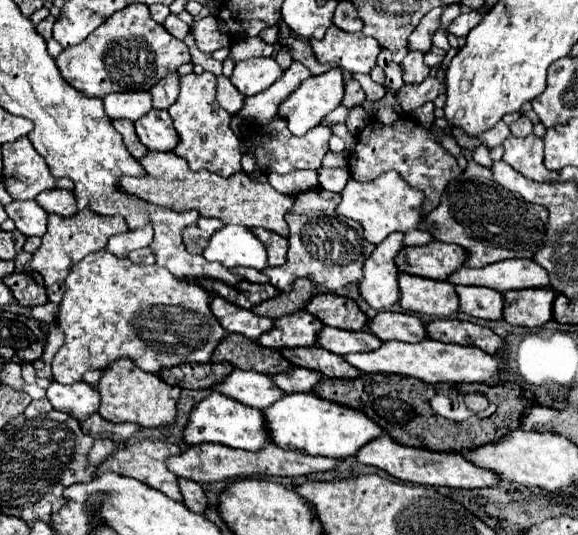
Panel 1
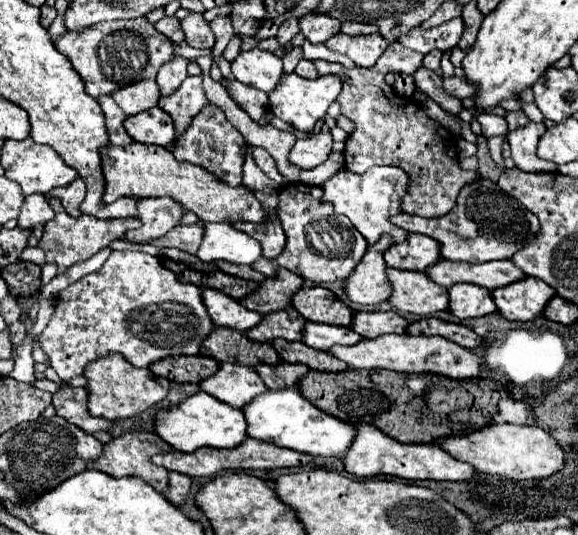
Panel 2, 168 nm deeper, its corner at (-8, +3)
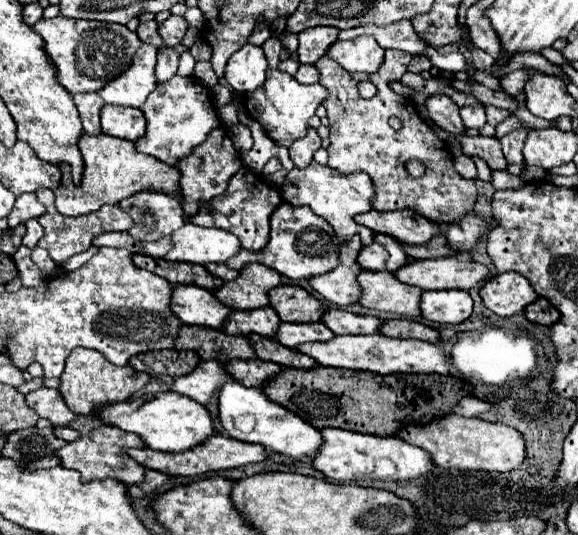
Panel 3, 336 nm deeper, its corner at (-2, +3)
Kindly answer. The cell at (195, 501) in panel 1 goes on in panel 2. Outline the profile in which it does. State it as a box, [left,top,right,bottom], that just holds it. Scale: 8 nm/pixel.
[164,471,192,505]

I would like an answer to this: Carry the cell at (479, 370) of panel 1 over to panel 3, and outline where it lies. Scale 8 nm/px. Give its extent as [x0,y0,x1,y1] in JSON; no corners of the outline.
[296,333,450,375]

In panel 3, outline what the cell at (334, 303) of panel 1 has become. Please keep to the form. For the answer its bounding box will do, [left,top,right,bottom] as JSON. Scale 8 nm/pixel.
[268,285,324,323]

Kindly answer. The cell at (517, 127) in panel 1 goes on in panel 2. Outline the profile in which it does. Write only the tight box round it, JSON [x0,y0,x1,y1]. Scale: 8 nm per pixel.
[506,111,530,129]

